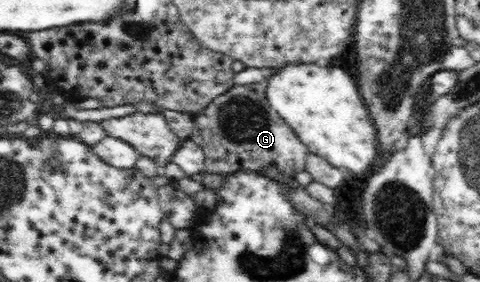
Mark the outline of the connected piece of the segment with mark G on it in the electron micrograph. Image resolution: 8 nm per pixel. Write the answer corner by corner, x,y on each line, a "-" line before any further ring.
266,81
234,85
226,94
212,98
208,106
195,112
195,128
190,138
204,151
206,171
229,175
240,169
263,172
274,166
278,172
294,177
297,172
305,170
309,148
269,106
266,85

